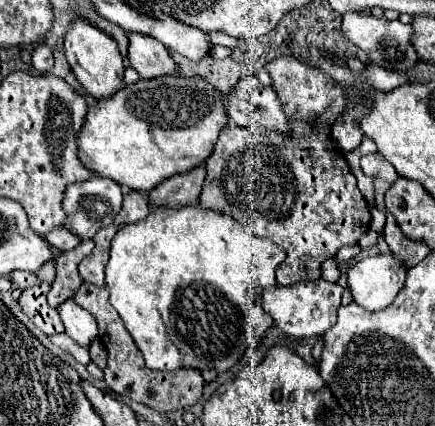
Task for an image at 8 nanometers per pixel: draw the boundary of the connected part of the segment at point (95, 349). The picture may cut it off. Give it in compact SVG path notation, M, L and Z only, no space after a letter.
M95 339L89 347L89 355L91 355L91 361L99 367L99 369L105 369L107 367L107 353L105 353L105 347L99 339Z

